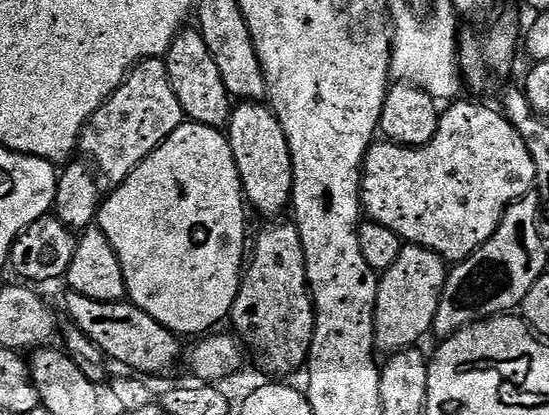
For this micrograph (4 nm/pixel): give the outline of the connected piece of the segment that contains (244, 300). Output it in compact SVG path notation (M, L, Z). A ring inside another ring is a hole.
M286 222L264 227L259 232L258 239L255 242L253 239L252 253L229 316L229 321L234 322L235 328L239 330L237 333L241 341L249 349L251 346L258 353L263 368L274 374L290 374L301 366L303 369L310 352L310 341L314 339L314 303L310 297L310 283L306 281L304 244L298 235L297 226Z

